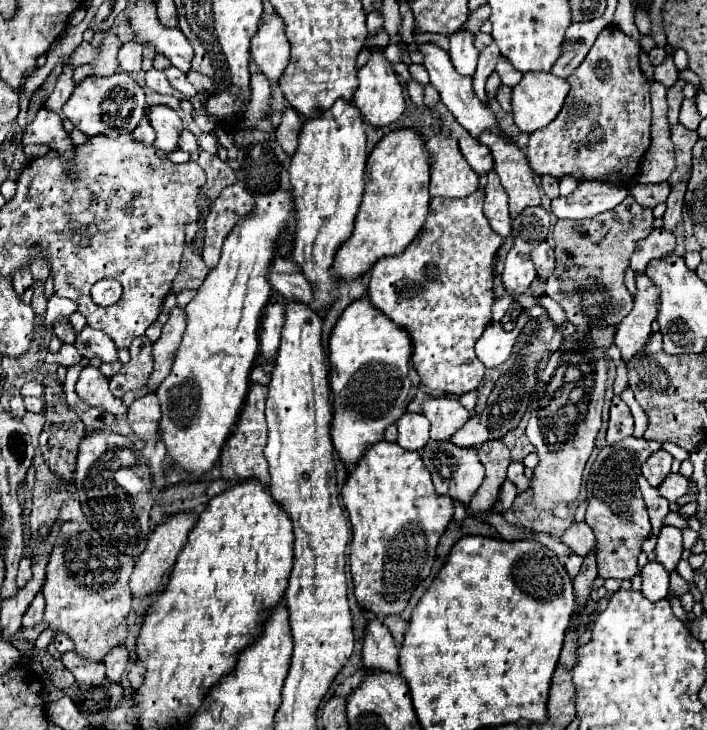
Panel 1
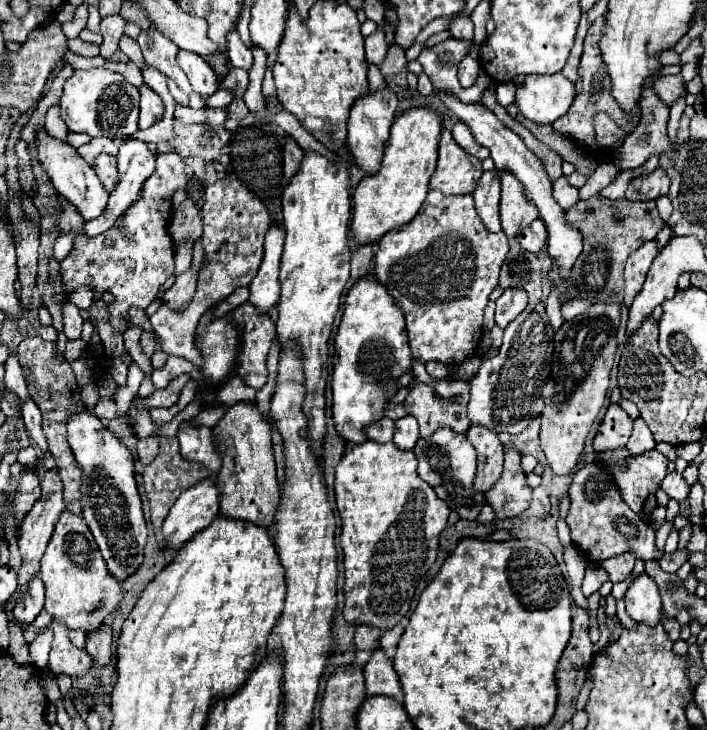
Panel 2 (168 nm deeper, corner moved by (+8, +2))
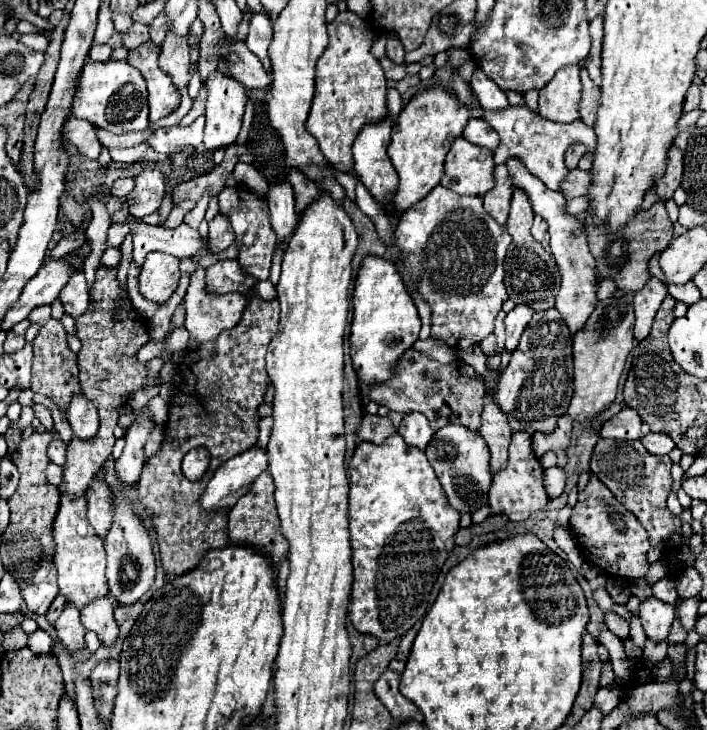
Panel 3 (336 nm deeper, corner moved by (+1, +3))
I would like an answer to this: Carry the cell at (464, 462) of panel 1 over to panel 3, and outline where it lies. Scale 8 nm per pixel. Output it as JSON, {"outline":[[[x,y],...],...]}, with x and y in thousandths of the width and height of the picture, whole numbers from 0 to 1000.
{"outline":[[[649,581],[627,584],[621,586],[621,592],[615,592],[612,603],[601,614],[601,622],[615,641],[627,671],[635,679],[635,690],[644,699],[669,704],[683,690],[689,690],[689,674],[697,652],[692,644],[692,614],[675,592],[666,592],[663,586],[655,586]]]}

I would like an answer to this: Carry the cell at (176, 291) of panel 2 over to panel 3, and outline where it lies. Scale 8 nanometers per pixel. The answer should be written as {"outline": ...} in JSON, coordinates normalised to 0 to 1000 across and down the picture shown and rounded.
{"outline":[[[313,290],[296,304],[296,329],[298,329],[298,345],[313,345],[324,340],[332,329],[327,307],[321,307],[321,299]]]}

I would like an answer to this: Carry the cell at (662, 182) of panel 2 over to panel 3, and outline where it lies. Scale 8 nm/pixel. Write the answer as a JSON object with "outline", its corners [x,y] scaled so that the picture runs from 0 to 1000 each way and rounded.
{"outline":[[[952,200],[946,205],[946,225],[943,225],[943,233],[941,238],[926,249],[924,260],[929,263],[929,268],[946,274],[952,268],[952,263],[960,258],[963,252],[963,238],[966,238],[966,208]]]}

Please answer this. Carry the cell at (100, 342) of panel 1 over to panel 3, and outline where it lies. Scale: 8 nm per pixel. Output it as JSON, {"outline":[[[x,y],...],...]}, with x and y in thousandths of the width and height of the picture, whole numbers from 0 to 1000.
{"outline":[[[106,367],[106,378],[100,378],[100,389],[83,400],[83,411],[92,419],[92,427],[103,436],[112,436],[126,422],[126,392],[117,378],[117,367]]]}

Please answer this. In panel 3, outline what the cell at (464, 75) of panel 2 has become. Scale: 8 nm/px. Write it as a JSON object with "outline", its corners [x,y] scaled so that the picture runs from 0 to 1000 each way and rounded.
{"outline":[[[680,93],[672,96],[669,101],[669,126],[672,132],[678,134],[678,142],[686,148],[686,151],[711,151],[720,145],[717,140],[717,129],[694,110],[686,104],[686,99],[680,99]]]}

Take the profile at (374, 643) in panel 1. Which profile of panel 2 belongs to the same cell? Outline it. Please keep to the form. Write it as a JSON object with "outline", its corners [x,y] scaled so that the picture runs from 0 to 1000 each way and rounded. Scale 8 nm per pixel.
{"outline":[[[529,889],[523,905],[515,911],[515,933],[521,952],[552,952],[569,963],[571,952],[566,944],[563,925],[554,914],[554,905],[540,889]]]}

